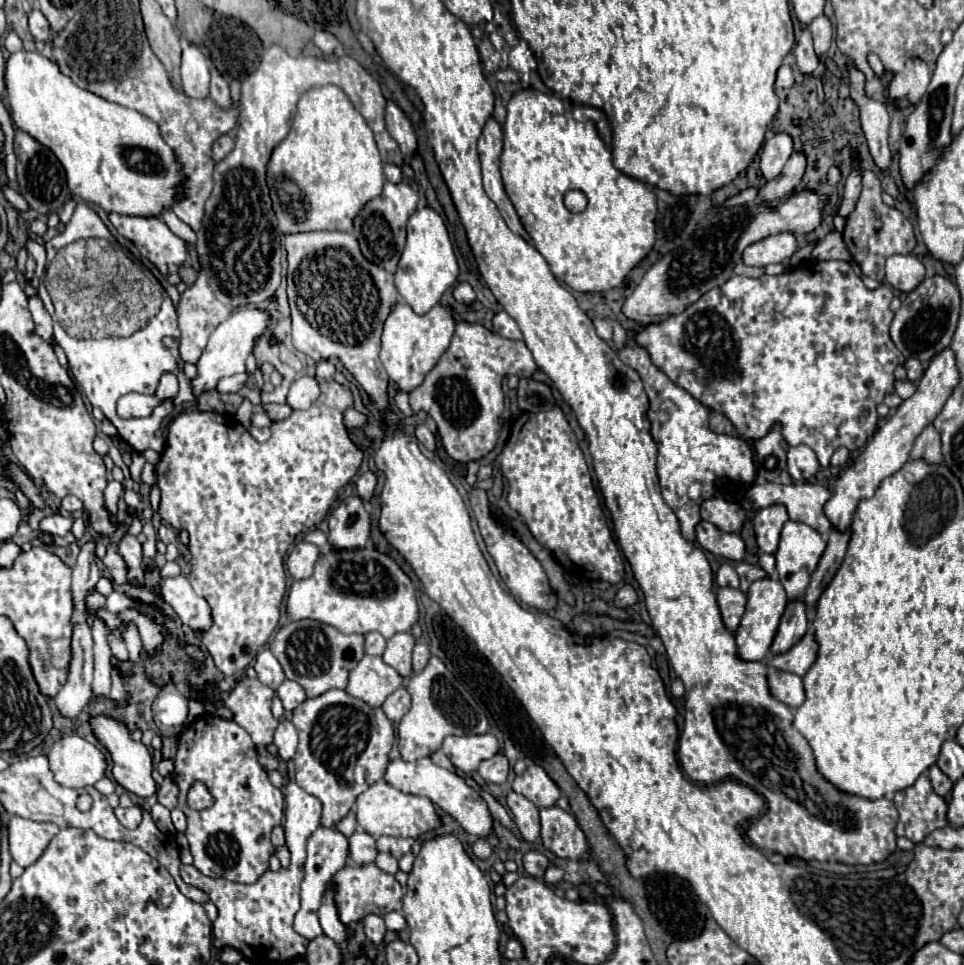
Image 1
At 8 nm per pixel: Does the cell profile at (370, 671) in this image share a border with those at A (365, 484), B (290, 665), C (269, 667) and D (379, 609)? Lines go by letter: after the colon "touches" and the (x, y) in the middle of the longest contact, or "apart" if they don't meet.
A: apart
B: touches (351, 670)
C: apart
D: apart

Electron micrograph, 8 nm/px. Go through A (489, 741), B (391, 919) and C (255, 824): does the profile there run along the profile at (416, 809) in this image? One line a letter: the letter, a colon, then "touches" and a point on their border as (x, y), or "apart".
A: apart
B: apart
C: apart

